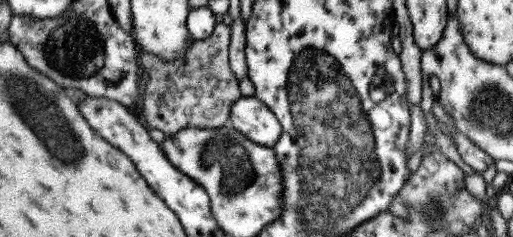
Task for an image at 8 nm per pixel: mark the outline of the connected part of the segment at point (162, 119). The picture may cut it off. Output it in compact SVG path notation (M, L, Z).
M216 23L205 39L189 39L184 56L172 62L138 48L138 64L149 77L146 86L141 88L139 113L149 128L169 136L187 127L215 129L228 123L230 107L241 97L238 81L228 64L229 42L230 27Z

